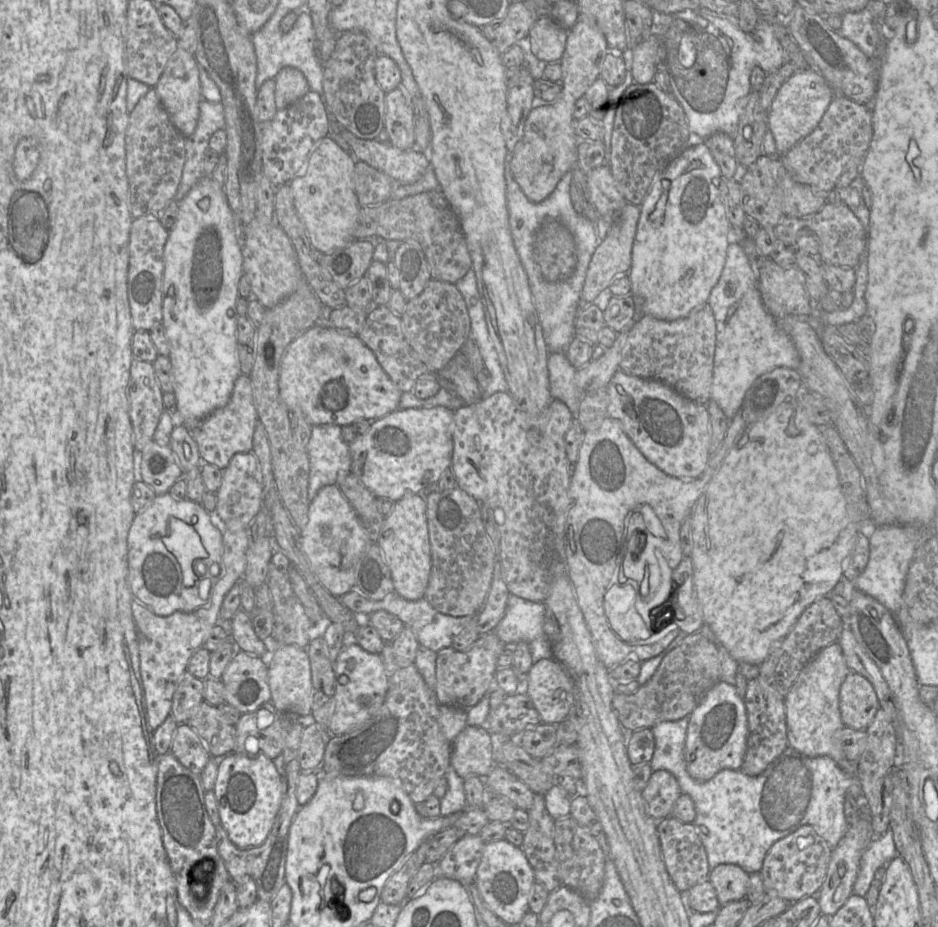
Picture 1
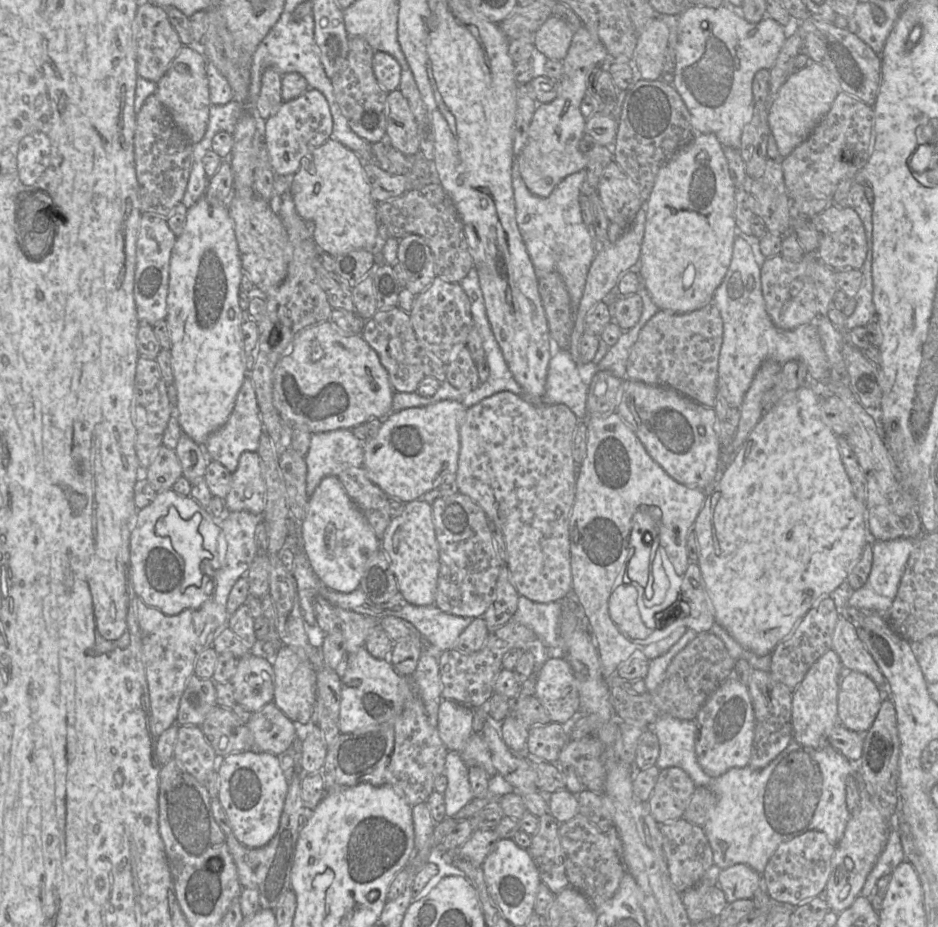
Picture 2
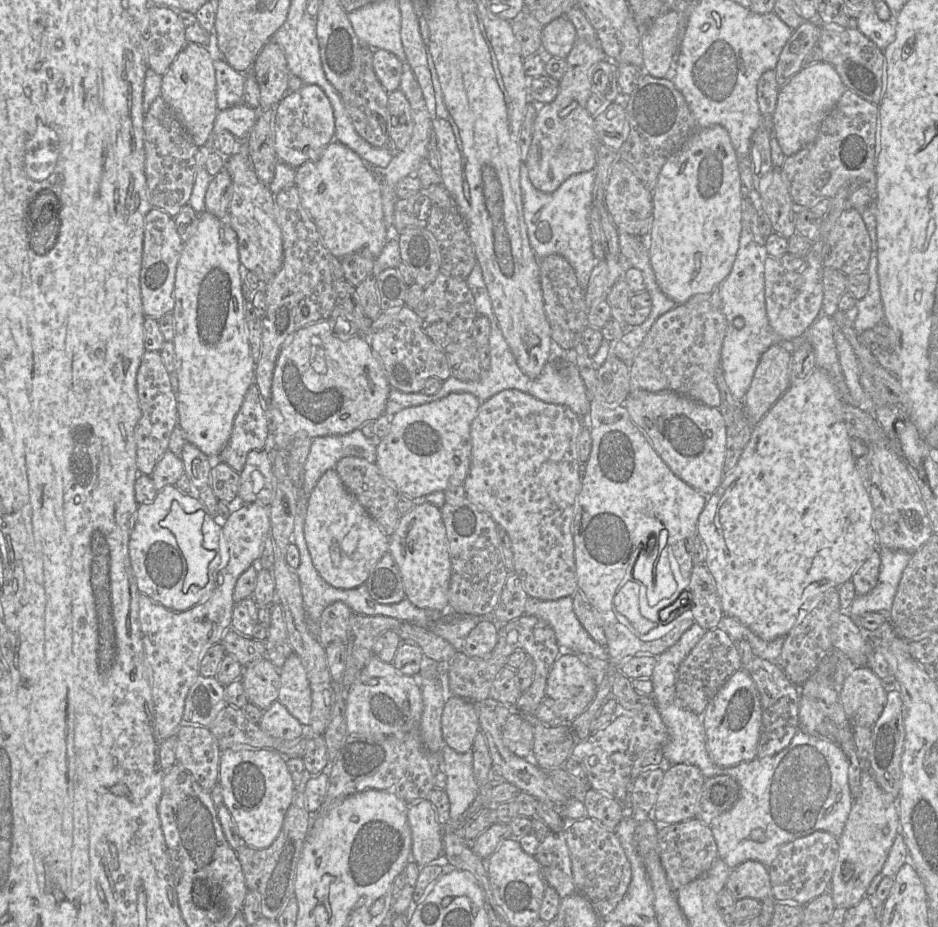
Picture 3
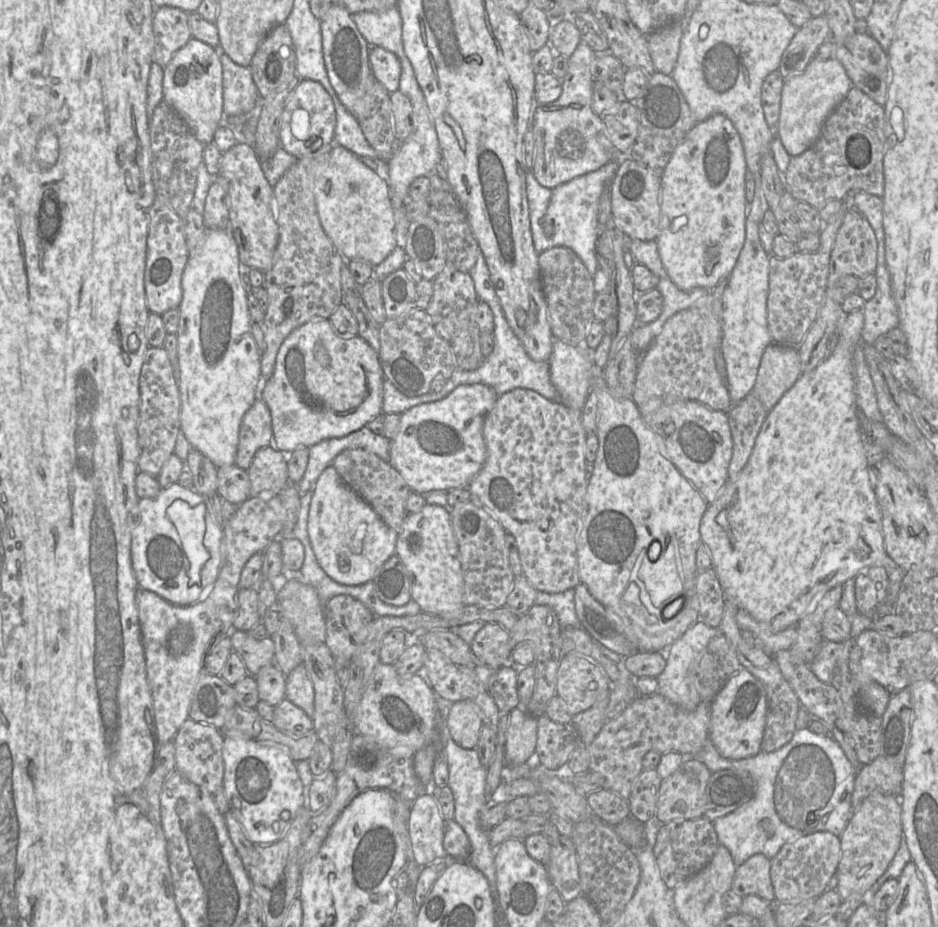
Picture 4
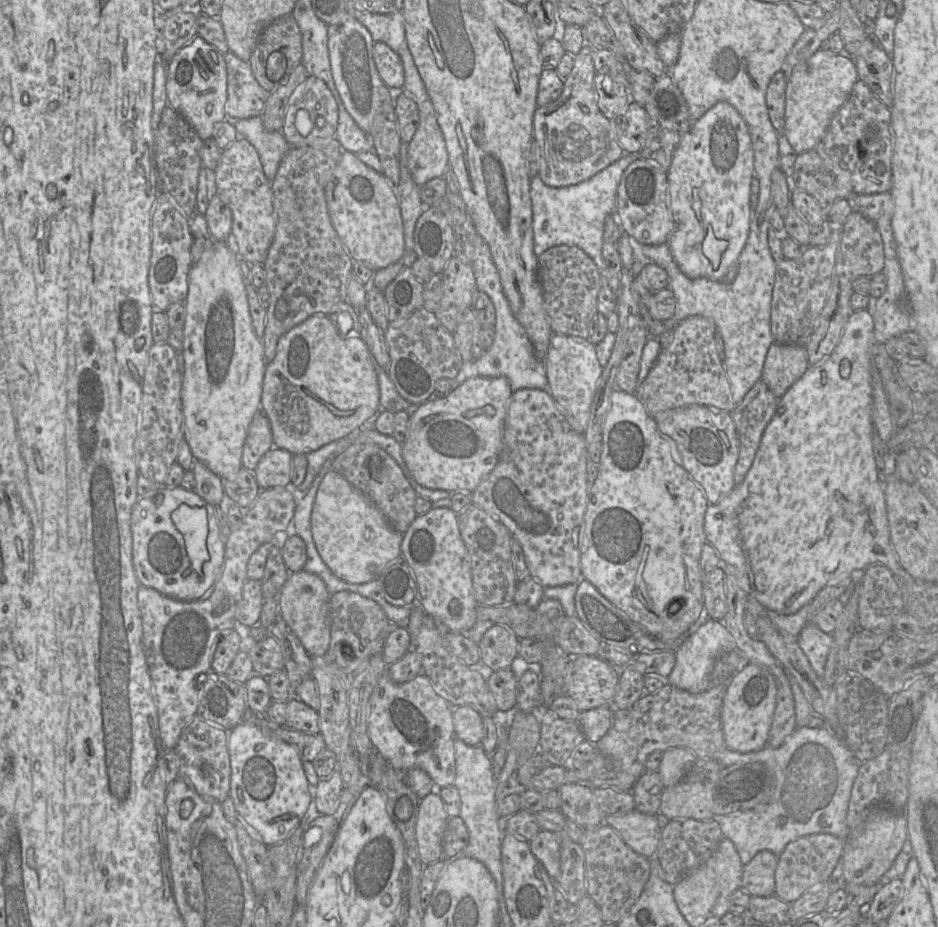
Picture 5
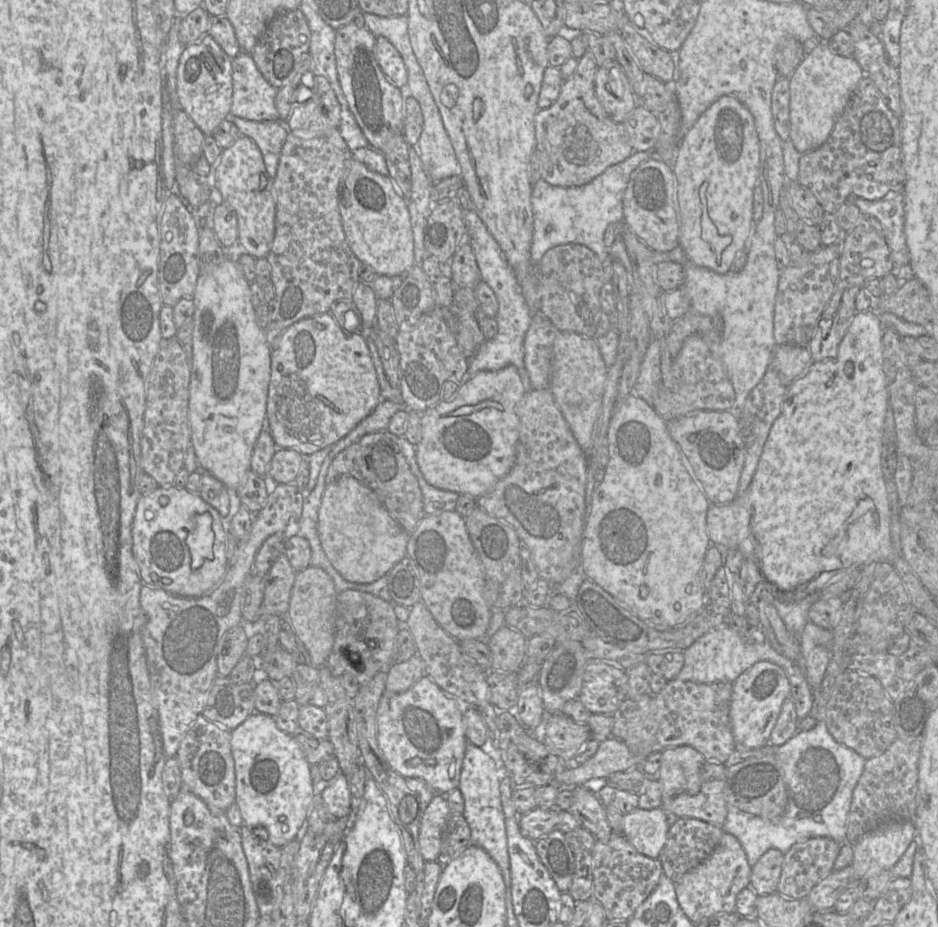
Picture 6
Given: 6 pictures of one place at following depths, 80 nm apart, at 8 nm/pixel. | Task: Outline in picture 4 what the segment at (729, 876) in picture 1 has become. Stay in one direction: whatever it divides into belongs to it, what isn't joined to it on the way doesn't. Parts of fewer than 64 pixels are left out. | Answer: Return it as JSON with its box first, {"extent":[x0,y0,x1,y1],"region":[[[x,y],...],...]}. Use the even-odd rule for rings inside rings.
{"extent":[730,855,779,903],"region":[[[752,855],[736,867],[730,890],[742,897],[756,895],[770,903],[779,902],[774,895],[770,867],[771,860],[765,855]]]}

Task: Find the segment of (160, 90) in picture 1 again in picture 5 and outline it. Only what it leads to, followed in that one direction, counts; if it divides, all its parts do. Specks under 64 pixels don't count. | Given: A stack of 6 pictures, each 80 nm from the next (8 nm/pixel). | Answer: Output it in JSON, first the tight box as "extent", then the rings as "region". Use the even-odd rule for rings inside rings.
{"extent":[167,36,227,140],"region":[[[195,36],[167,63],[168,104],[178,111],[203,140],[212,139],[215,127],[227,119],[227,67],[224,55]]]}

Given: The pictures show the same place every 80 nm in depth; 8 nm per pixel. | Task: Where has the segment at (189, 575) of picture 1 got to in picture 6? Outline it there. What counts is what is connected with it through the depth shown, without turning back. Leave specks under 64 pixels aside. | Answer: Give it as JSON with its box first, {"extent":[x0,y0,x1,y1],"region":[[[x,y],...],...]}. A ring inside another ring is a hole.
{"extent":[186,514,215,569],"region":[[[197,514],[194,522],[195,529],[188,534],[186,543],[191,556],[191,568],[198,569],[205,559],[211,560],[213,558],[215,535],[209,514]]]}

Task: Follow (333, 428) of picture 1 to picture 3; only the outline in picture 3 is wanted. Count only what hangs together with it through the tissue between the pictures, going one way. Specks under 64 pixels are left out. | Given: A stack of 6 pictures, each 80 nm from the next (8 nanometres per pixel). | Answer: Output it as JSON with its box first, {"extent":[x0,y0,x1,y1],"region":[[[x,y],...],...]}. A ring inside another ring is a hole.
{"extent":[303,429,383,495],"region":[[[360,429],[345,435],[330,435],[312,439],[304,464],[303,491],[310,495],[323,474],[335,469],[337,462],[347,456],[376,462],[377,445],[383,438],[367,438]]]}

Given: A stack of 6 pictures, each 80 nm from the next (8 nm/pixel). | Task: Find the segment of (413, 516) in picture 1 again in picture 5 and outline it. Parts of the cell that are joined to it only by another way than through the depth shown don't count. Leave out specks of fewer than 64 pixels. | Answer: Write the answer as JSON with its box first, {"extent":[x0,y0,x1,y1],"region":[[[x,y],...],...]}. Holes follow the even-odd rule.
{"extent":[401,507,478,634],"region":[[[442,507],[432,508],[426,514],[417,516],[411,523],[409,528],[406,530],[406,532],[403,533],[403,539],[401,543],[401,555],[407,561],[414,575],[416,581],[416,602],[420,605],[420,607],[422,607],[425,613],[431,616],[434,620],[439,621],[449,631],[461,634],[471,629],[478,620],[476,614],[476,608],[478,606],[478,603],[475,599],[473,591],[470,557],[460,534],[457,514],[450,507]]]}

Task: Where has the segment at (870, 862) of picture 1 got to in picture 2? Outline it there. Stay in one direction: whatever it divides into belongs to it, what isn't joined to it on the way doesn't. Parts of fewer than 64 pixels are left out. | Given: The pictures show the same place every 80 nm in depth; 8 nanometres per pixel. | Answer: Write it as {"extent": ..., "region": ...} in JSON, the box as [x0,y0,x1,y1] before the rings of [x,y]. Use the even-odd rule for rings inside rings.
{"extent":[860,828,905,899],"region":[[[893,828],[889,833],[885,847],[865,880],[860,895],[869,899],[878,879],[883,875],[891,874],[903,861],[905,861],[905,856],[900,836],[898,831]]]}

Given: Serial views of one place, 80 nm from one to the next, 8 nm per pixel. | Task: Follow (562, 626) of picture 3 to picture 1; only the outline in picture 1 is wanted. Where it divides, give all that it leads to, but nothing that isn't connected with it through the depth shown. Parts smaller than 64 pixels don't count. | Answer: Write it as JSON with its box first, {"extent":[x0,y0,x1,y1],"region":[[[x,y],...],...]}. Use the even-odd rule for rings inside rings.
{"extent":[493,594,545,645],"region":[[[510,594],[504,617],[493,631],[506,645],[545,638],[543,625],[545,605]]]}

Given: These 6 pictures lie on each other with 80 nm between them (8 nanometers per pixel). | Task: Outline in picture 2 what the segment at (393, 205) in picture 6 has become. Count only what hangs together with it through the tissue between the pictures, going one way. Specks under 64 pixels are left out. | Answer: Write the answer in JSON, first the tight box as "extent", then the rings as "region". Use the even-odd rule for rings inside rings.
{"extent":[289,138,380,257],"region":[[[329,138],[312,153],[302,159],[300,169],[293,175],[289,190],[297,214],[310,226],[316,245],[327,254],[335,257],[352,250],[366,249],[376,251],[380,245],[377,204],[371,197],[371,186],[365,172],[363,161],[352,150],[339,141]]]}

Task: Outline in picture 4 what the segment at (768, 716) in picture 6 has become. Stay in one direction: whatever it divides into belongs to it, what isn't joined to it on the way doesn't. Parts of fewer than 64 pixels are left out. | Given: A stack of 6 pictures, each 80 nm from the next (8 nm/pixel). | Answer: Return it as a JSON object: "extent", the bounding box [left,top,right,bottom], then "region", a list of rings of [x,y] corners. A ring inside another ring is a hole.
{"extent":[710,669,767,760],"region":[[[747,669],[733,674],[711,701],[710,740],[718,753],[739,760],[761,751],[766,722],[767,699],[762,683]]]}

